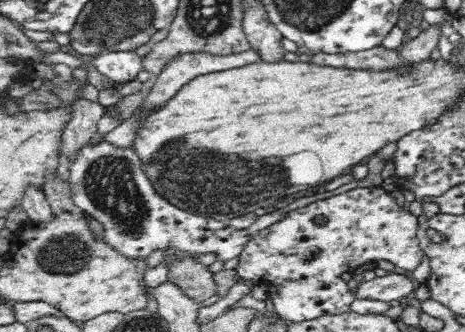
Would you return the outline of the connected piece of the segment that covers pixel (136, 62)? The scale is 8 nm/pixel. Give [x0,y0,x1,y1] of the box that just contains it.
[92,51,144,82]

